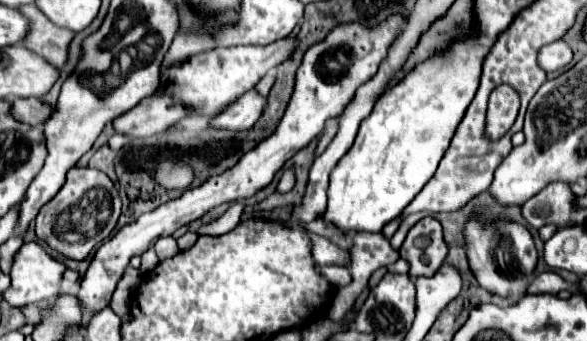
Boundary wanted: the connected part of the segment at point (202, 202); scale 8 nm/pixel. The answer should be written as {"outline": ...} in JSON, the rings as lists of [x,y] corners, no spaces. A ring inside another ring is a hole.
{"outline":[[[391,16],[377,28],[365,28],[363,24],[343,24],[337,26],[329,32],[329,36],[311,46],[305,52],[303,64],[297,70],[297,80],[295,80],[295,92],[291,96],[291,102],[285,110],[283,120],[279,122],[277,130],[263,140],[257,148],[249,150],[231,170],[209,178],[205,184],[199,188],[189,188],[183,192],[181,198],[169,200],[163,206],[159,206],[153,212],[147,212],[139,216],[133,224],[123,226],[117,230],[109,240],[105,240],[99,250],[95,252],[85,278],[81,282],[81,288],[77,292],[79,300],[83,302],[83,320],[85,324],[97,314],[101,308],[105,308],[111,302],[111,294],[121,280],[129,260],[137,254],[143,254],[147,248],[151,248],[157,238],[171,236],[177,228],[185,226],[187,222],[193,222],[207,214],[211,208],[225,204],[225,202],[235,202],[253,196],[257,190],[265,188],[275,172],[283,168],[283,164],[301,148],[305,148],[319,132],[323,132],[323,124],[327,118],[335,118],[343,112],[345,104],[351,100],[355,90],[365,84],[371,76],[375,76],[383,56],[387,56],[387,48],[395,40],[395,36],[401,32],[405,20],[401,16]]]}

